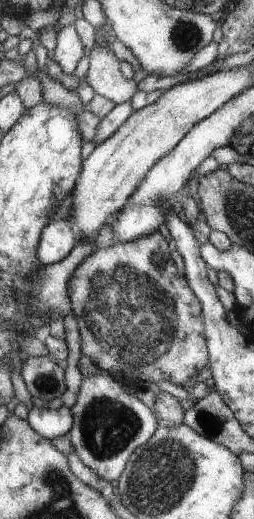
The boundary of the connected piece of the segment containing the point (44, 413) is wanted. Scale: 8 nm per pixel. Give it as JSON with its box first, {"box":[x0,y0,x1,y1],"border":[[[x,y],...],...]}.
{"box":[25,402,74,440],"border":[[[59,402],[48,408],[32,407],[25,419],[40,436],[48,440],[66,436],[74,426],[72,408]]]}

